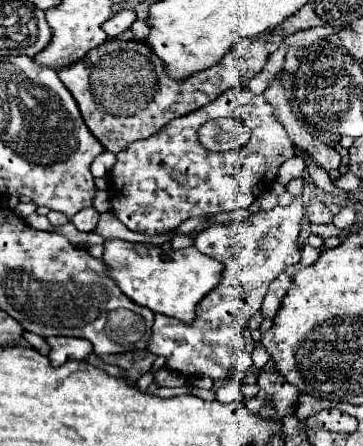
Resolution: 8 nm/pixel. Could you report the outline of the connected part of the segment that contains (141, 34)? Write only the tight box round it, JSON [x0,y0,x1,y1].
[132,16,150,40]

